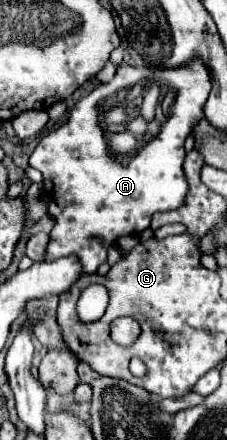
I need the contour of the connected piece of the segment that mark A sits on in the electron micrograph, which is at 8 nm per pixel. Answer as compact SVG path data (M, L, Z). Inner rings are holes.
M194 59L192 63L178 67L174 71L156 71L156 69L146 69L146 67L128 67L120 65L116 71L116 77L106 83L99 85L86 97L82 97L74 109L70 111L68 123L58 127L56 131L44 135L36 149L30 155L30 167L38 169L44 177L44 199L48 203L48 213L54 217L56 225L50 233L50 245L46 251L46 261L66 257L66 255L78 255L82 261L84 273L96 273L98 265L106 263L106 245L114 243L120 235L140 235L144 229L150 227L150 217L158 211L170 211L178 209L184 203L184 197L188 193L188 183L184 177L184 141L192 127L198 123L198 119L204 117L202 107L208 99L210 93L210 75L208 69L202 65L200 59ZM144 79L154 79L164 85L172 85L176 91L174 103L172 103L172 115L168 121L160 127L160 133L150 139L140 151L132 155L118 155L110 149L100 119L98 119L98 107L102 101L106 101L110 95L116 95L118 91L132 89L136 83Z

